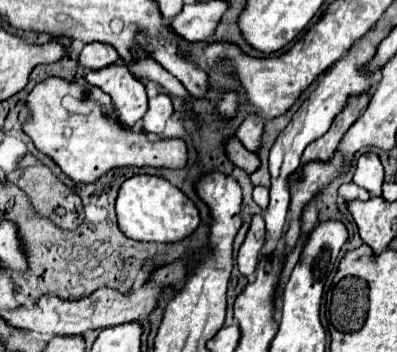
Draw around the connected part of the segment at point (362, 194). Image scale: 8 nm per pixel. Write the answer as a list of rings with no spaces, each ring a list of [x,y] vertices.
[[[352,181],[349,183],[342,184],[339,187],[338,194],[342,199],[345,200],[345,202],[352,201],[354,199],[366,201],[370,198],[370,194],[368,191],[366,191],[366,189],[364,191],[363,188],[361,191],[360,188],[356,188],[356,187],[360,187],[360,186],[356,185]]]

